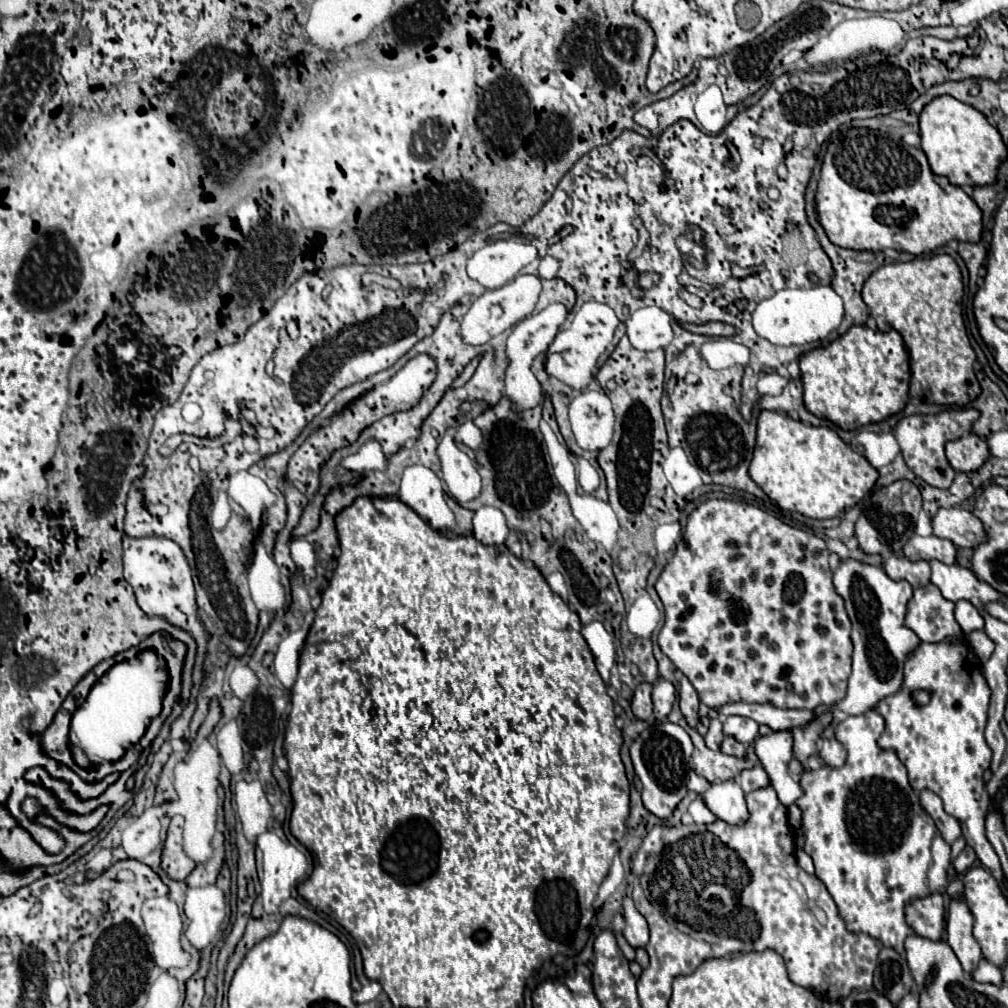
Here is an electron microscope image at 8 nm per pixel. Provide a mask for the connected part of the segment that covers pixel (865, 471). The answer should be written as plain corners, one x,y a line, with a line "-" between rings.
763,410
757,422
757,446
753,454
753,462
749,466
749,474
763,492
779,504
779,508
789,512
799,512
807,518
835,518
839,512
849,510
857,506
867,492
875,486
879,474
877,470
867,462
865,456
857,454
851,446
847,446
831,428
827,426
811,426
803,424
799,420
791,420
785,414

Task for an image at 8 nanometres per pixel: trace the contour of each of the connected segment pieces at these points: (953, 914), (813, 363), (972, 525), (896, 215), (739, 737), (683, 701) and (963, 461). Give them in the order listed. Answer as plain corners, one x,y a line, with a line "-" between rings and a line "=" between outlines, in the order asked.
953,900
947,918
947,944
955,952
957,960
961,962
967,974
971,974
981,960
981,948
973,938
971,930
973,930
973,916
967,904
963,900
=
851,326
827,348
817,348
801,356
801,380
805,408
817,418
825,418
841,430
881,422
899,414
909,400
909,352
899,332
879,332
867,326
=
939,508
931,524
935,536
951,540
957,548
975,548
987,540
981,520
963,508
=
849,128
829,142
817,186
817,208
819,222
829,240
851,250
875,252
893,248
909,254
925,254
945,246
949,240
979,242
983,230
983,214
979,206
959,186
949,184
947,178
935,176
923,150
905,144
901,138
893,138
887,132
867,128
=
729,716
723,724
723,734
733,736
741,744
751,744
759,736
759,724
751,718
=
681,678
681,694
679,694
679,704
681,704
681,712
687,718
687,724
691,728
695,728
699,724
699,698
695,688
691,686
691,682
687,678
=
967,434
965,438
961,436
947,442
945,456
955,472
973,472
975,468
981,468
981,464
989,458
987,442
975,434

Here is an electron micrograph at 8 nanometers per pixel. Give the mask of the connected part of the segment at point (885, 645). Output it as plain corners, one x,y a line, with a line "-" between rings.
845,560
839,564
839,568
833,572
833,584
837,594
845,600
845,610
851,620
851,642
853,642
853,672
849,676
849,686
847,686
847,696
839,702
841,712
845,714
863,714
879,704
879,700
893,696
901,690
903,686
903,662
917,650
919,646
919,636
905,626
905,614
907,614
907,602
913,596
911,584
905,580
893,582
883,568
879,566
869,566
857,560

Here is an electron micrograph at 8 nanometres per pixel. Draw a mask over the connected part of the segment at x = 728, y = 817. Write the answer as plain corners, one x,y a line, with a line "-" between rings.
733,780
711,784
711,788
703,794
703,800
709,806
709,810
727,824
741,826
749,818
749,810
745,806
745,794
741,786

